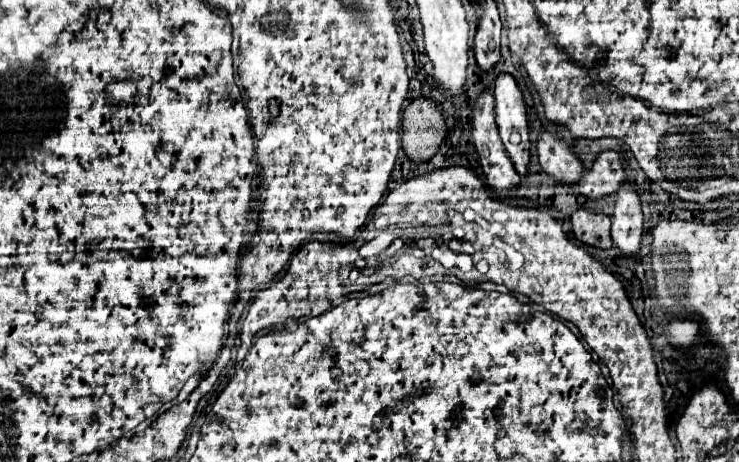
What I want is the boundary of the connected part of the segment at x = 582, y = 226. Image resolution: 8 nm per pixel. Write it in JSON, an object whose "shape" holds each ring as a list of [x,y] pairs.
{"shape":[[[577,209],[571,217],[571,225],[573,225],[573,235],[585,243],[585,245],[593,245],[599,249],[611,249],[613,241],[609,235],[609,217],[599,213],[589,213],[585,209]]]}

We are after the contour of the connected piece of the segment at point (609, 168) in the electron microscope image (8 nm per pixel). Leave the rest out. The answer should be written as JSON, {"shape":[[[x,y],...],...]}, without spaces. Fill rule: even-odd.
{"shape":[[[605,151],[597,157],[593,169],[583,175],[579,183],[579,193],[595,201],[607,195],[615,195],[625,181],[627,179],[619,155],[615,151]]]}

